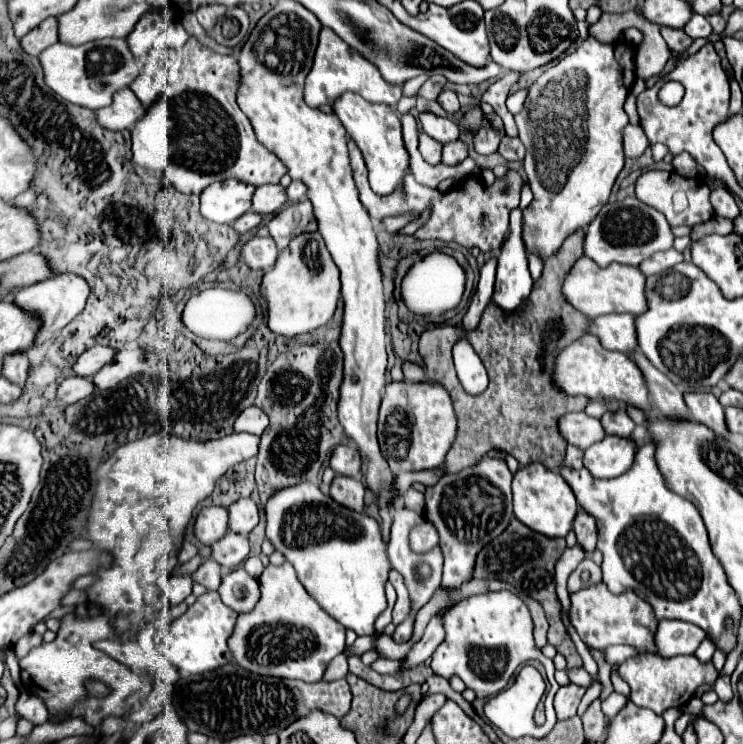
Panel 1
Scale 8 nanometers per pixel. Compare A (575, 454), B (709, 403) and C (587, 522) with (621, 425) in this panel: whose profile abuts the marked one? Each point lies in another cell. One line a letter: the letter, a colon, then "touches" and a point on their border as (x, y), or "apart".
A: apart
B: apart
C: apart

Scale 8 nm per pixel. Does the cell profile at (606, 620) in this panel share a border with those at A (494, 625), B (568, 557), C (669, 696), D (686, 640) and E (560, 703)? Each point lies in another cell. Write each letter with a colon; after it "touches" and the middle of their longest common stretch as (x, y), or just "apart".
A: apart
B: touches (570, 605)
C: touches (646, 652)
D: touches (653, 637)
E: apart

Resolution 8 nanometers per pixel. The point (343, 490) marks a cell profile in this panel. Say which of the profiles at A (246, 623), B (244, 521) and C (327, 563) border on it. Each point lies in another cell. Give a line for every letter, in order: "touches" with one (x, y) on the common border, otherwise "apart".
A: apart
B: apart
C: touches (342, 505)

